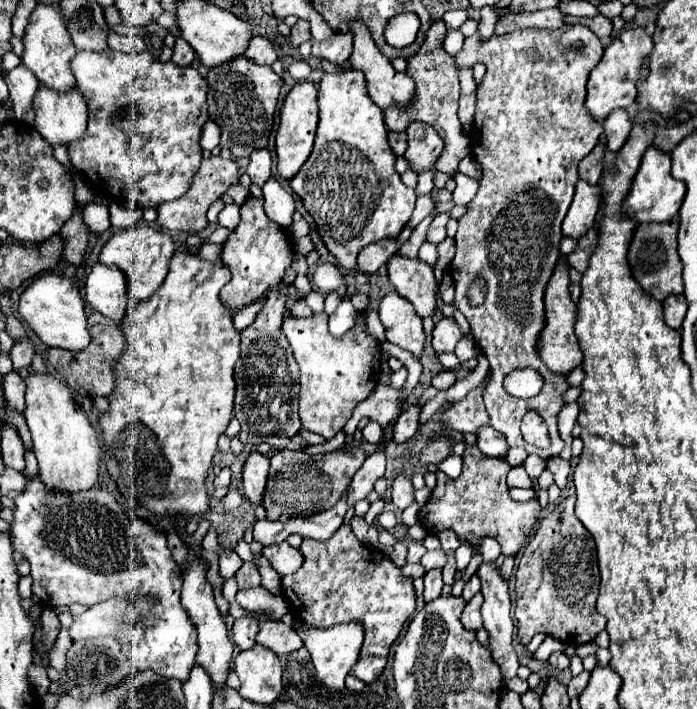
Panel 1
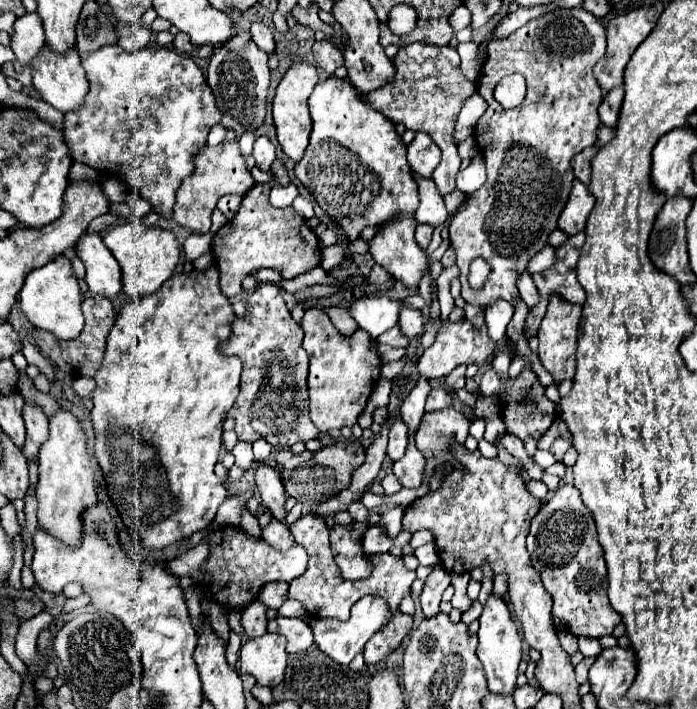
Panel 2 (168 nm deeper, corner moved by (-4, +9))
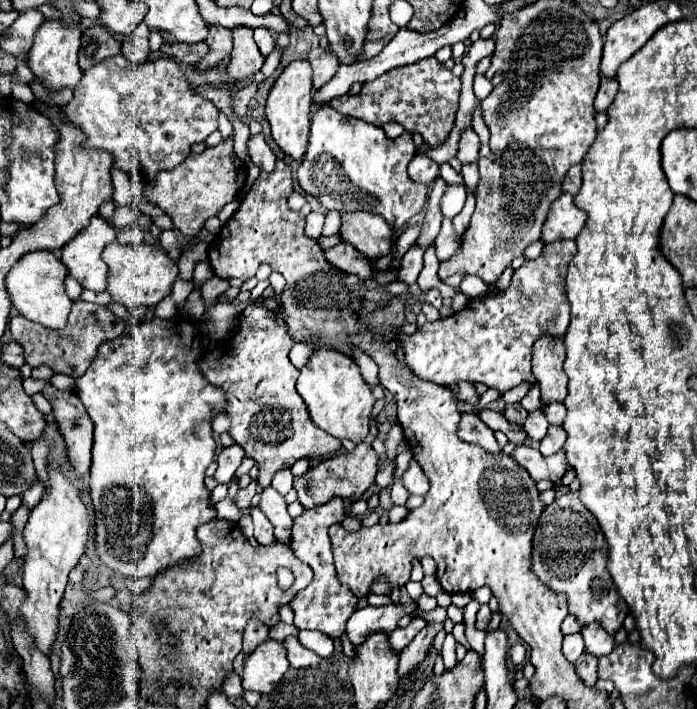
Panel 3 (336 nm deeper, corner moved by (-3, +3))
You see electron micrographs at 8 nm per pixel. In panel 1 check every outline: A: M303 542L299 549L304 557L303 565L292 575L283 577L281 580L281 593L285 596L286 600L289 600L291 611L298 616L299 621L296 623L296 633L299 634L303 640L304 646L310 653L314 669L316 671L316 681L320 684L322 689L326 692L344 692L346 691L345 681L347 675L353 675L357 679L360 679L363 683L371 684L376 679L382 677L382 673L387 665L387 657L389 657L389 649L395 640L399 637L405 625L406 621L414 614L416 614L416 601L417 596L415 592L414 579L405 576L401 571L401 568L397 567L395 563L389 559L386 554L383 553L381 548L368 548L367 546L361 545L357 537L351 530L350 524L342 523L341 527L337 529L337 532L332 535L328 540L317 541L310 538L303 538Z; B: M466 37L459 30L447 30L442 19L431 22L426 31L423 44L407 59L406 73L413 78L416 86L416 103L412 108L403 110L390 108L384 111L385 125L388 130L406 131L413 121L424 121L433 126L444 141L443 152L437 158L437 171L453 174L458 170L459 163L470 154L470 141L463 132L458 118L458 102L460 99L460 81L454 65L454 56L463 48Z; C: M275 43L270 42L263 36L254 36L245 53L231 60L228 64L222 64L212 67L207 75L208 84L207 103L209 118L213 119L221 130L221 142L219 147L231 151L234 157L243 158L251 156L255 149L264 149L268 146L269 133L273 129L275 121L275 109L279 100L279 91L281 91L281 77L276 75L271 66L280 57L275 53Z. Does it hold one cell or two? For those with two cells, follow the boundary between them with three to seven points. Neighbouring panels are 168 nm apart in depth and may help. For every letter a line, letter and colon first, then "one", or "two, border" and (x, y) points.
A: two, border (299, 621), (316, 628), (328, 628), (353, 620), (361, 625), (363, 640), (350, 673)
B: two, border (448, 30), (445, 33), (442, 47), (453, 56)
C: two, border (244, 53), (253, 63), (270, 66)

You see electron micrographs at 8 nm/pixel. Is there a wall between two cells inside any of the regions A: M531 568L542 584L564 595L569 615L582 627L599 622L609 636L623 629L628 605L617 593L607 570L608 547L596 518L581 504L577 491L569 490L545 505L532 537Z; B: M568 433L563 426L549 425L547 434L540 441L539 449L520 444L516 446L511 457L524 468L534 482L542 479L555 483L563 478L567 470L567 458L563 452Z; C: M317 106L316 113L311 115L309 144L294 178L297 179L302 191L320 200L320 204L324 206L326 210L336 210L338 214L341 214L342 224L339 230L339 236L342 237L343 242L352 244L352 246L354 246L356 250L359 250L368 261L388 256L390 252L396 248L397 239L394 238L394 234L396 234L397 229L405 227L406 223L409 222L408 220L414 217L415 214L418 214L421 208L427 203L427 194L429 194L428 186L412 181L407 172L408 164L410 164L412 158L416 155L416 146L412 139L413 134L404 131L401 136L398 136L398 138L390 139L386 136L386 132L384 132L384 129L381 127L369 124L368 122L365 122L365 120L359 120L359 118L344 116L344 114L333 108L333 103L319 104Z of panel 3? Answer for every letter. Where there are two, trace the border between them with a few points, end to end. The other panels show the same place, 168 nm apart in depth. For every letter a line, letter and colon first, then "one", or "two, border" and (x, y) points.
A: one
B: two, border (539, 448), (539, 451), (546, 456), (550, 456), (562, 449)
C: two, border (341, 215), (361, 210), (369, 211), (383, 216), (397, 228)

